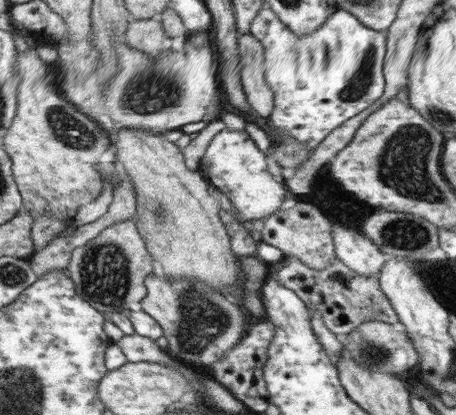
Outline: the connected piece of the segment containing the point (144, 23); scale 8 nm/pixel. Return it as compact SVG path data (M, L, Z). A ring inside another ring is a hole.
M157 17L130 20L126 25L123 38L126 45L144 51L150 57L158 57L171 50L171 39L163 32Z

